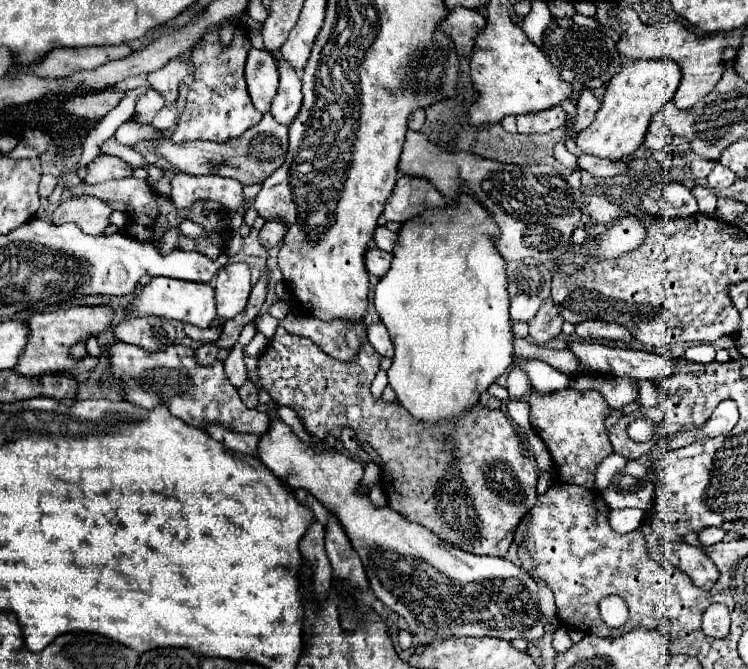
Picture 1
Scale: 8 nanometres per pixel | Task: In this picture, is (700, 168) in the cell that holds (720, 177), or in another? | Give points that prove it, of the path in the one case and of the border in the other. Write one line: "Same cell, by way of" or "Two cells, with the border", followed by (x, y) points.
Two cells, with the border (706, 185), (705, 180), (708, 178), (708, 175), (715, 169), (718, 162)

